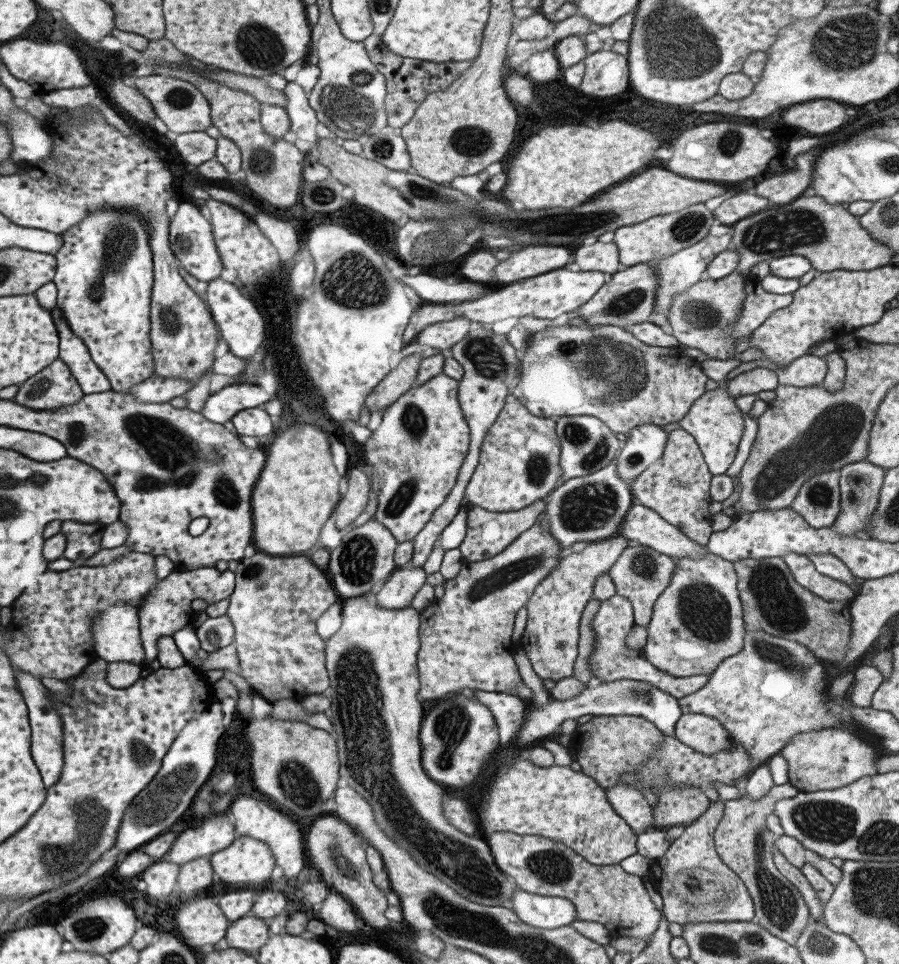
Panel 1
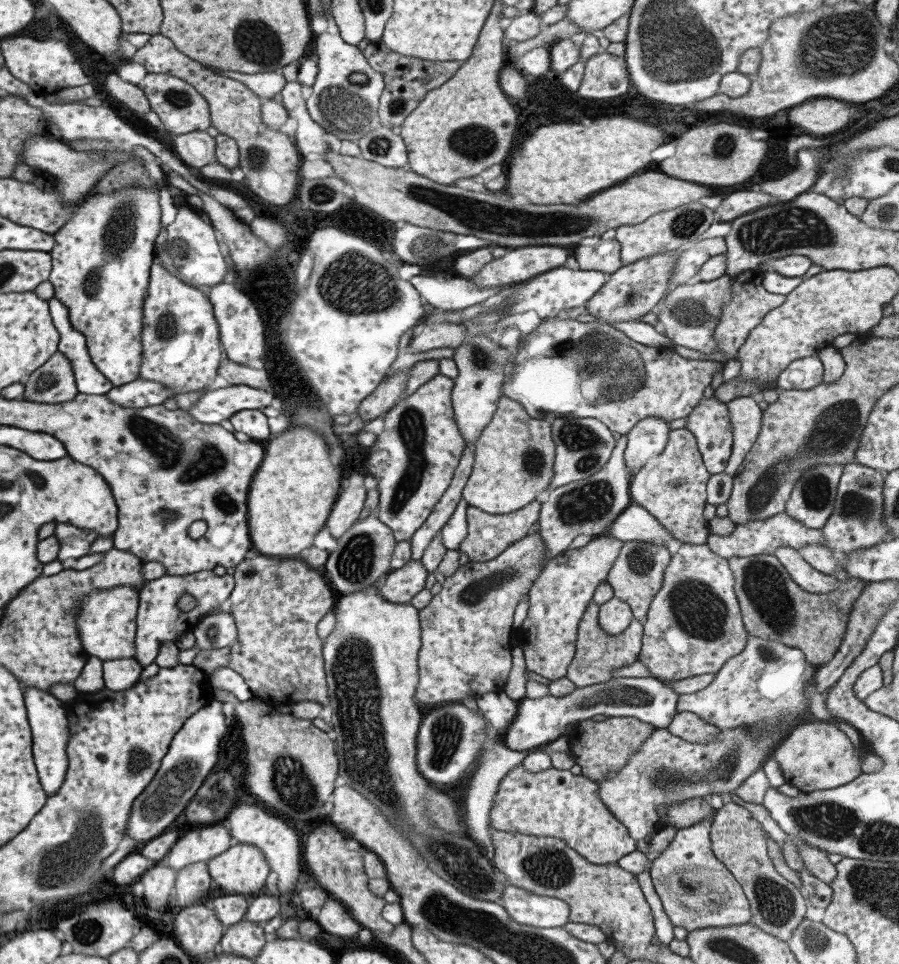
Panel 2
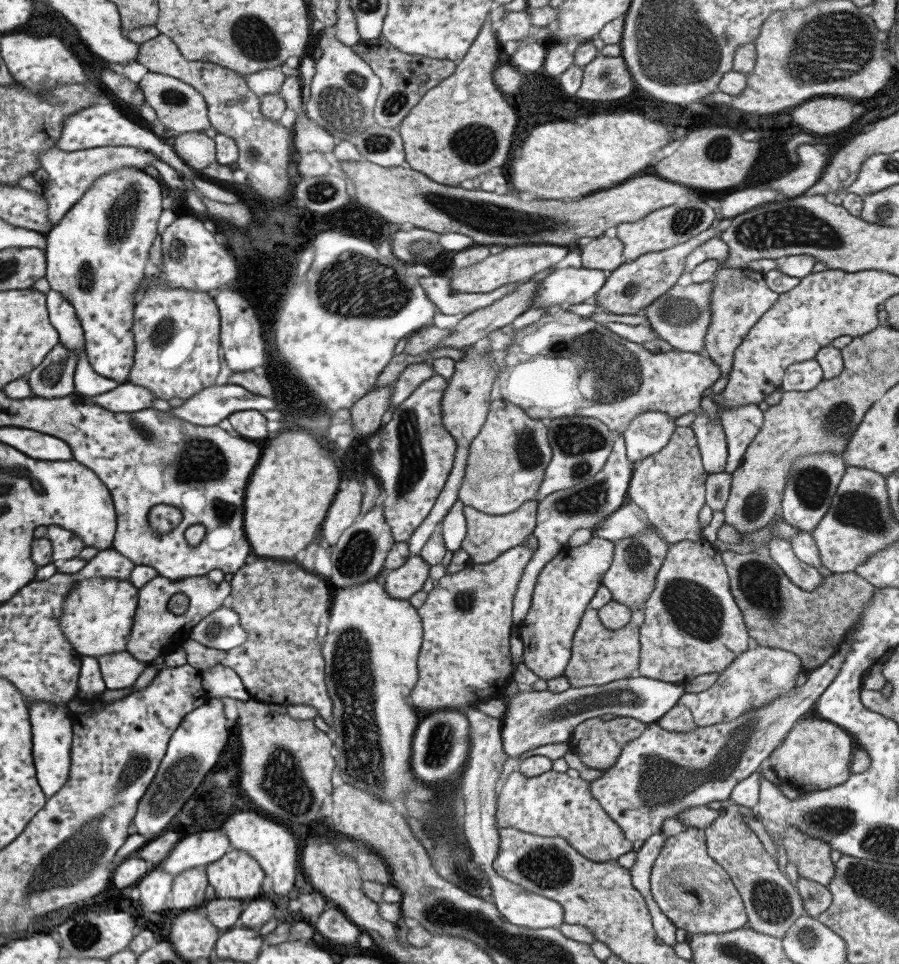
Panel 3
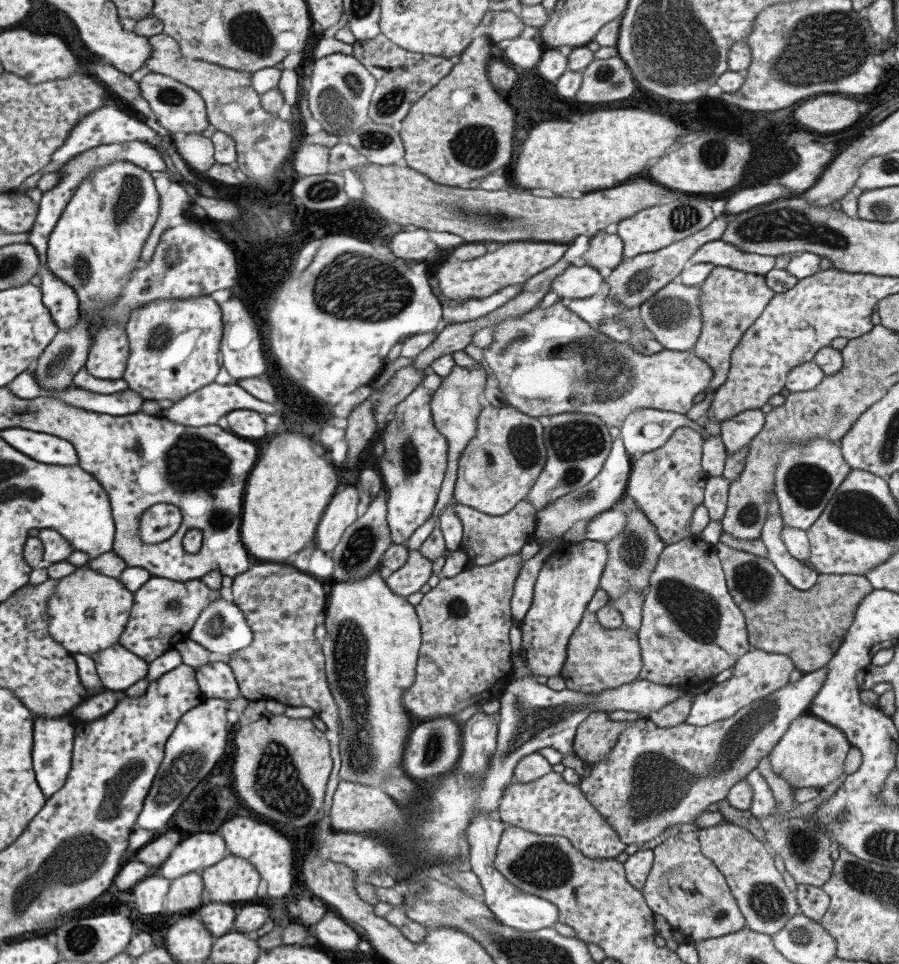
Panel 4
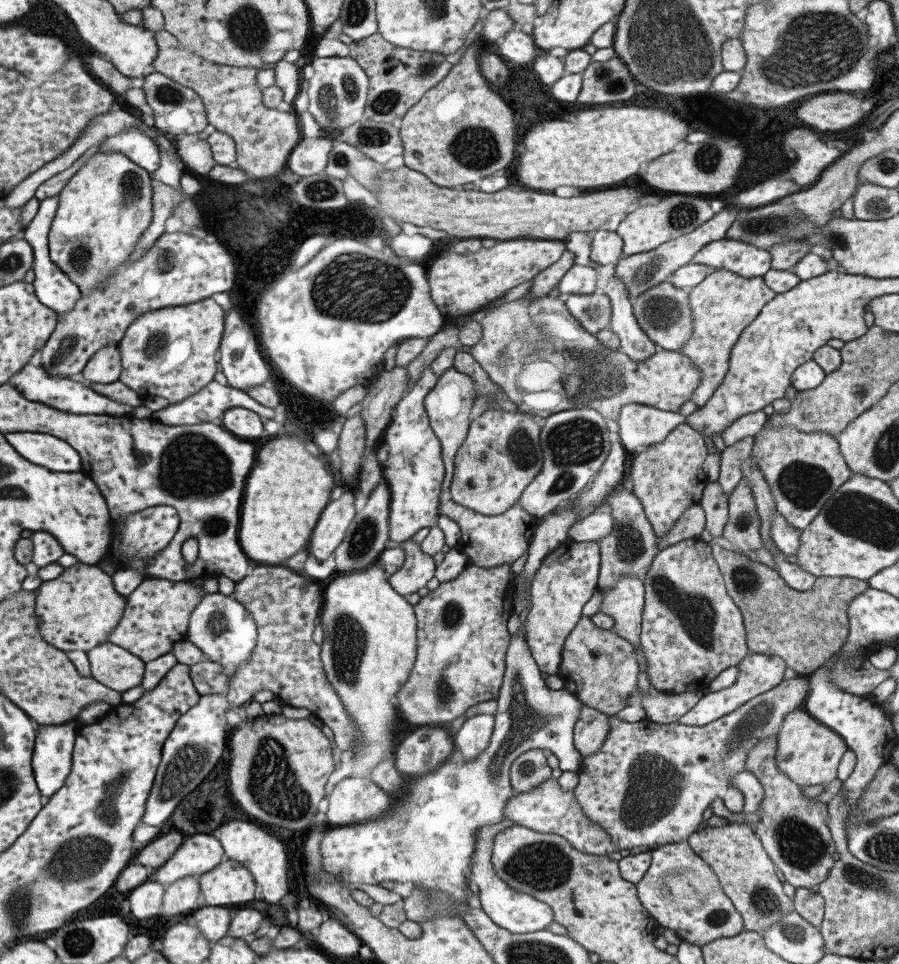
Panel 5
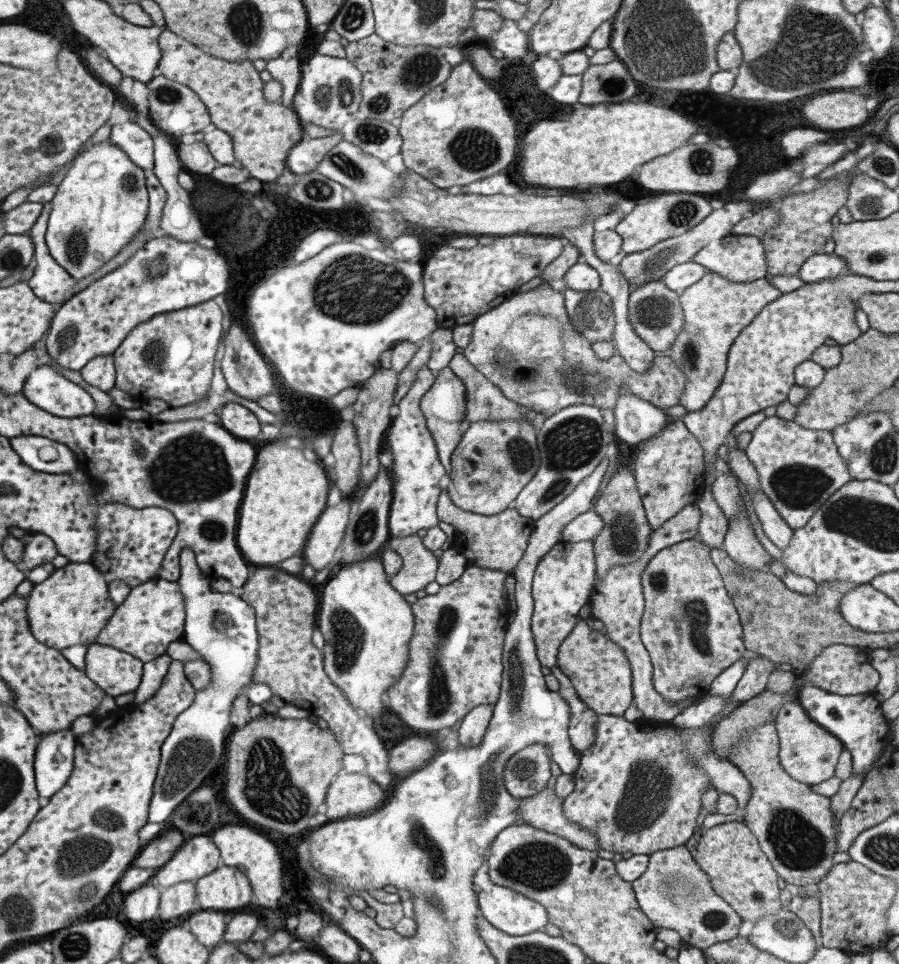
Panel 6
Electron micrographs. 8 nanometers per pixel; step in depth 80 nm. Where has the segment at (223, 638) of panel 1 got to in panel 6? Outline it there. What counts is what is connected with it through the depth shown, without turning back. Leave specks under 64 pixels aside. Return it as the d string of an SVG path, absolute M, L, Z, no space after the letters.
M189 547L183 548L179 554L180 577L176 581L180 586L181 594L185 597L185 610L187 611L184 641L210 666L210 683L203 690L196 691L195 701L184 713L180 713L175 718L169 735L160 746L160 761L149 801L149 822L163 822L175 810L175 806L183 800L183 796L195 790L201 784L201 780L216 767L219 756L225 753L223 746L226 745L225 740L232 729L229 724L230 710L233 699L237 695L245 695L250 704L272 700L269 687L252 680L252 668L256 665L258 647L253 607L239 596L235 597L231 593L219 593L212 590L209 586L210 580L205 578L195 562L196 557L193 551Z

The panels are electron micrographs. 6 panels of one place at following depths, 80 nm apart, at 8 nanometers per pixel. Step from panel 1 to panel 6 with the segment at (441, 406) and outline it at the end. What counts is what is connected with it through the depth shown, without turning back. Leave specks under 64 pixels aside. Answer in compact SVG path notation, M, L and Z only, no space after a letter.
M425 366L417 371L408 391L395 403L390 424L385 429L385 440L391 448L392 462L387 468L391 479L392 497L388 512L388 536L405 538L421 528L431 528L438 523L436 503L440 493L439 478L444 474L437 458L437 449L422 412L420 398L433 384L434 372Z

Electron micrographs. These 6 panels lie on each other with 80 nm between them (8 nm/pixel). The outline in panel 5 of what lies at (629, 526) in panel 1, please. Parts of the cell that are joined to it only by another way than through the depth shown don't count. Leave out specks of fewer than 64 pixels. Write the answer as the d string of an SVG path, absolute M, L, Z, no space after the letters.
M596 509L568 529L570 541L597 542L610 533L613 519L608 509Z

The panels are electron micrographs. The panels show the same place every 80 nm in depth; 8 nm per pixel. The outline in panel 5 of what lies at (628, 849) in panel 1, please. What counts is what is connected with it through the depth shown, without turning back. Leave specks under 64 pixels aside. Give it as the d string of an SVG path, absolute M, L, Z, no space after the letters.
M547 778L531 790L513 793L504 804L504 818L515 825L524 826L529 830L542 834L555 834L563 838L573 849L583 854L610 855L617 851L611 844L605 830L596 822L590 821L574 799L573 791L563 791L555 778Z

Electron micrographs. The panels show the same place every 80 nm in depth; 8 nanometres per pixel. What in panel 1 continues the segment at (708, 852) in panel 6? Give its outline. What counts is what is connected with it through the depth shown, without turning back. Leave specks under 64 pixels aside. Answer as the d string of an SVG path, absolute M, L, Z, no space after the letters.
M789 783L773 785L761 798L752 799L740 794L739 798L724 801L724 809L713 833L713 844L721 862L725 863L746 886L751 895L753 922L769 934L794 946L801 931L811 921L807 905L797 887L789 882L774 865L774 835L765 827L765 816L774 812L775 803L798 793Z

